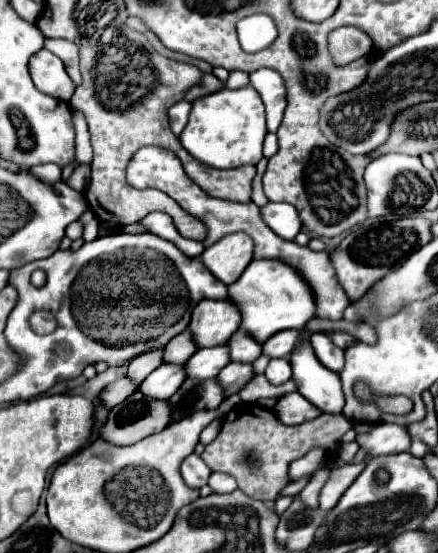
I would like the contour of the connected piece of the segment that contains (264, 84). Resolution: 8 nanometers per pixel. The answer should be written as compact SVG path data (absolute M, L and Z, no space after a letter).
M260 68L250 74L250 84L258 90L266 106L268 132L276 132L286 108L286 88L282 76L270 68Z

